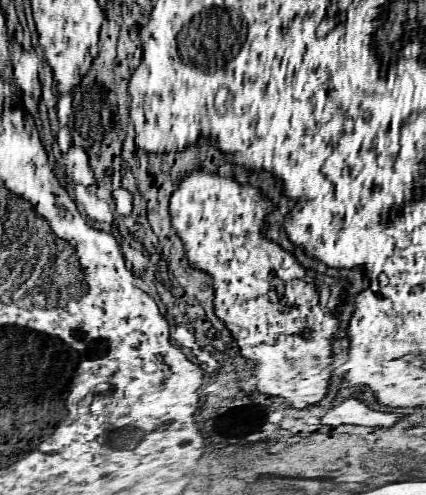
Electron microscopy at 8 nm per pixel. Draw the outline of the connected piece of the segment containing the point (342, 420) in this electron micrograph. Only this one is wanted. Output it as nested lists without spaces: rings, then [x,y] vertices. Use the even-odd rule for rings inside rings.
[[[348,398],[342,404],[338,404],[336,408],[328,410],[322,416],[322,424],[326,426],[338,426],[338,424],[360,424],[360,426],[392,426],[400,416],[398,414],[388,414],[388,412],[376,412],[370,410],[368,406],[364,406],[360,400],[356,398]]]

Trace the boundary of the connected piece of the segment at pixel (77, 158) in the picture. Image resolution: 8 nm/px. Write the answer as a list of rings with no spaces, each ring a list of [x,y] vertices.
[[[70,146],[70,150],[64,154],[64,164],[66,164],[66,172],[74,180],[74,184],[80,184],[80,186],[86,186],[86,188],[96,184],[84,148]]]

